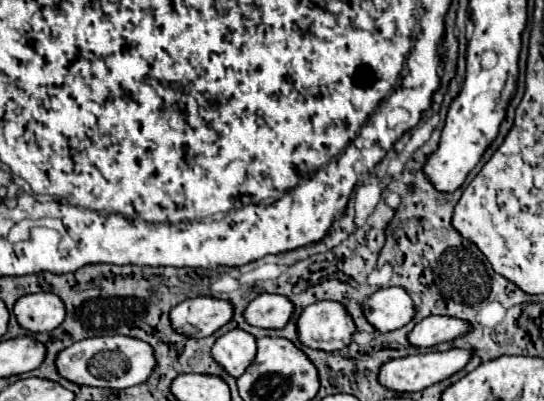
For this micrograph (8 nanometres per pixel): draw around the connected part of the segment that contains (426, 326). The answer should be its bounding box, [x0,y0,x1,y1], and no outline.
[407,316,469,348]

